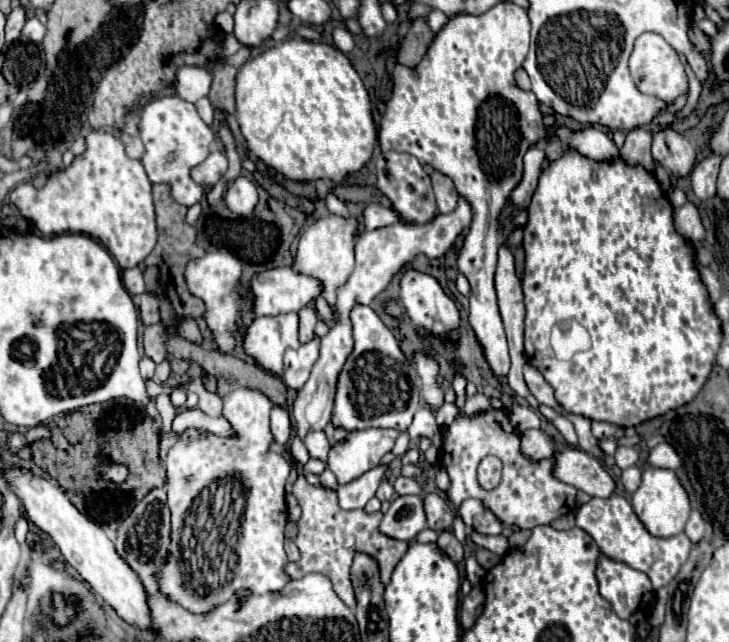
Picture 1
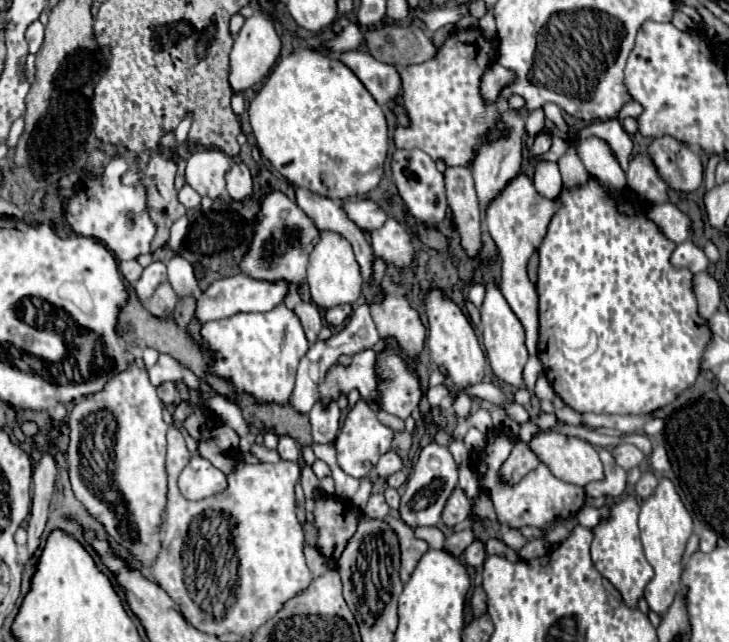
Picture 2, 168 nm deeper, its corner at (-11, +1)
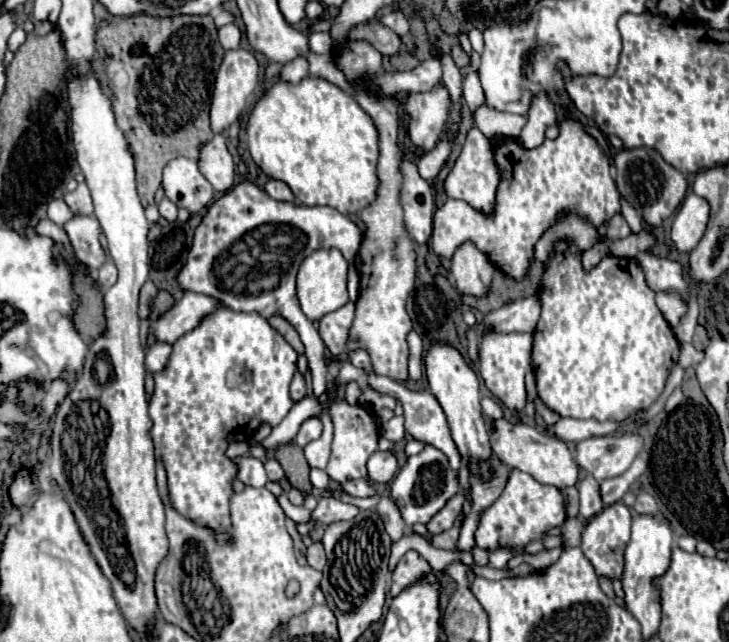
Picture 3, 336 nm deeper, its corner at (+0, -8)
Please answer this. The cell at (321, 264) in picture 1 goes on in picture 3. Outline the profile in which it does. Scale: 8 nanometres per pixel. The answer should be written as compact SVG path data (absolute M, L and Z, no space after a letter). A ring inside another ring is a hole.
M318 249L302 261L298 279L296 279L296 291L298 291L302 311L310 321L320 319L326 313L340 309L348 301L346 271L348 271L348 263L340 255L338 249Z

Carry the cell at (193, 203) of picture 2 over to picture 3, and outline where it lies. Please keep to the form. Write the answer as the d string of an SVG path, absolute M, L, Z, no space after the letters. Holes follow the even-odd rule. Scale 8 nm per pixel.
M162 199L162 203L158 205L160 209L160 215L168 221L176 221L176 213L178 213L178 207L170 201L170 199Z

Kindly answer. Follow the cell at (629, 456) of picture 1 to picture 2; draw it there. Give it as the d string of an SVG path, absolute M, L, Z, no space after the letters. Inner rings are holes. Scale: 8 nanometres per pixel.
M619 444L619 446L613 450L613 454L615 454L617 464L619 464L621 468L625 468L625 470L629 470L629 468L633 468L633 466L639 466L639 464L645 460L645 454L643 454L637 446L633 446L633 444Z

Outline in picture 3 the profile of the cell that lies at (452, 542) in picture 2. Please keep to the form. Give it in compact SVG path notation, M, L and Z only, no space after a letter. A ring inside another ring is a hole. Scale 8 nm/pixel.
M460 514L452 529L448 529L444 533L438 533L438 535L432 535L432 539L430 539L432 545L438 547L438 549L454 549L456 543L458 543L458 533L460 533L460 525L462 525L463 518L463 514Z

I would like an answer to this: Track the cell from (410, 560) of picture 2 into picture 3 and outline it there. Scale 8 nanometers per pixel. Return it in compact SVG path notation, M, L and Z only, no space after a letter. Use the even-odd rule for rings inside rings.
M408 551L398 567L392 573L392 585L390 585L390 593L392 597L396 597L400 591L404 591L408 585L424 579L428 573L432 573L430 563L418 553L418 551Z

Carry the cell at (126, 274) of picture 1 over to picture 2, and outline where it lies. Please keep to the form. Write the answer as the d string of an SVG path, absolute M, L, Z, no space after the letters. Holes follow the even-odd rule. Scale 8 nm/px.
M127 260L127 262L119 262L119 270L125 276L125 280L135 286L135 282L141 278L143 274L143 266L137 260Z

